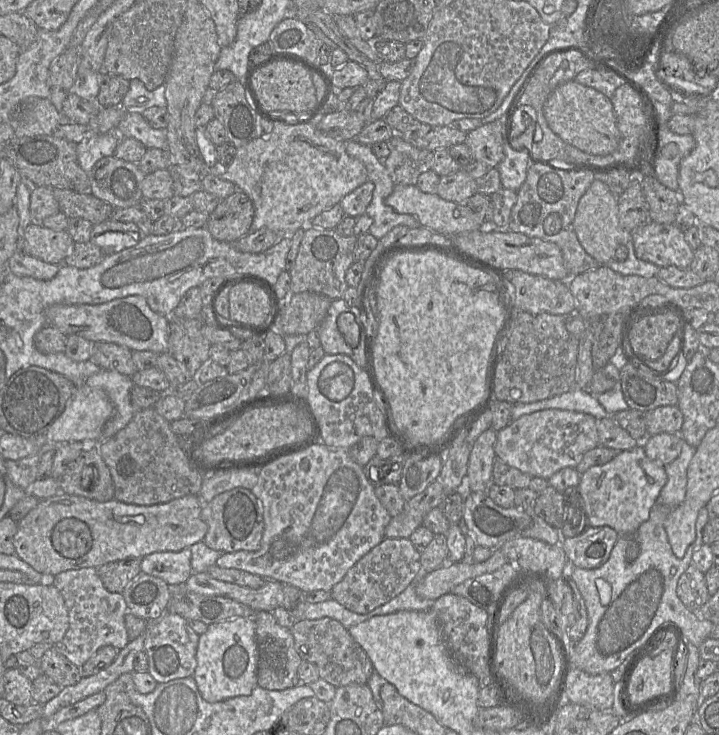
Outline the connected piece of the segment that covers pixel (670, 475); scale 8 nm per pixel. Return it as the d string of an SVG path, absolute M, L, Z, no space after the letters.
M682 439L680 455L664 466L667 483L661 490L656 504L676 507L684 501L687 490L687 470L695 452L696 448Z

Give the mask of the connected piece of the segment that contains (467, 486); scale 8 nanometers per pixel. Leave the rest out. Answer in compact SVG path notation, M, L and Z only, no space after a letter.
M489 428L482 432L472 445L469 455L467 474L457 492L486 493L492 482L492 469L496 458L494 445L497 432Z

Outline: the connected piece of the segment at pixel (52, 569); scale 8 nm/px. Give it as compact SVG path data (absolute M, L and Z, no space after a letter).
M62 492L39 501L24 518L17 522L13 538L15 555L46 577L67 570L98 568L106 563L141 559L155 552L177 552L203 541L208 526L201 519L202 501L197 495L186 495L167 503L154 505L127 504L116 499L100 502Z

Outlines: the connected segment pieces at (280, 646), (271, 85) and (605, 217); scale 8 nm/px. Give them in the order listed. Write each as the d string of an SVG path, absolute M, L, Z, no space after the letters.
M254 612L256 635L257 685L268 690L284 690L296 686L299 681L298 667L303 661L295 649L290 629L278 624L272 612Z
M276 61L257 70L252 76L251 86L262 108L274 114L313 113L328 92L325 81L318 74L287 61Z
M595 179L579 200L573 221L574 231L584 250L600 265L613 260L616 249L631 240L631 234L620 226L618 199L606 183Z

